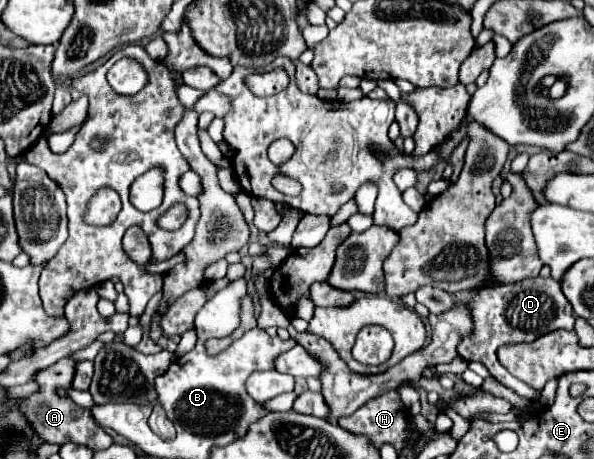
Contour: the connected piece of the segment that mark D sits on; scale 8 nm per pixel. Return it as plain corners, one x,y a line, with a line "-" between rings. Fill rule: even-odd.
527,278
515,284
505,284
503,288
487,288
487,290
479,290
479,292
471,292
471,290
461,290
461,292
445,292
445,290
435,290
433,286
423,286
415,292
417,302
425,304
433,314
443,314
451,308
455,308
457,304
463,304
471,318
473,318
473,332
467,334
459,346
457,352
459,356
463,356
465,360
477,360
481,362
489,374
499,380
503,386
515,390
517,394
521,394
523,398
533,398
535,390
531,390
525,382
519,382
519,378
511,376
503,364
497,358
497,350
499,346
505,344
523,344
523,342
533,342
535,338
541,338
543,334
555,332
555,330
573,330
575,324
575,316
571,310
571,304
567,302
567,298
561,292
559,282
555,282
553,278

